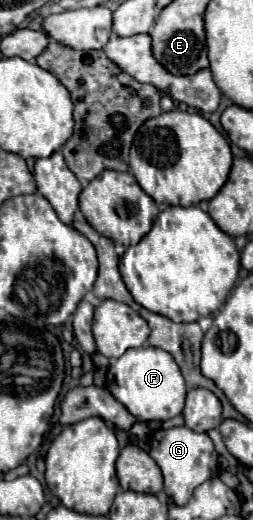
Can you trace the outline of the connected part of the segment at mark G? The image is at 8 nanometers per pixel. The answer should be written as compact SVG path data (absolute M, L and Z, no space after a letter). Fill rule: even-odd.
M186 426L154 432L152 442L150 442L150 456L160 466L162 476L164 476L164 494L174 504L186 504L192 492L200 484L204 484L204 480L210 480L218 472L218 454L214 450L210 436L192 432Z

